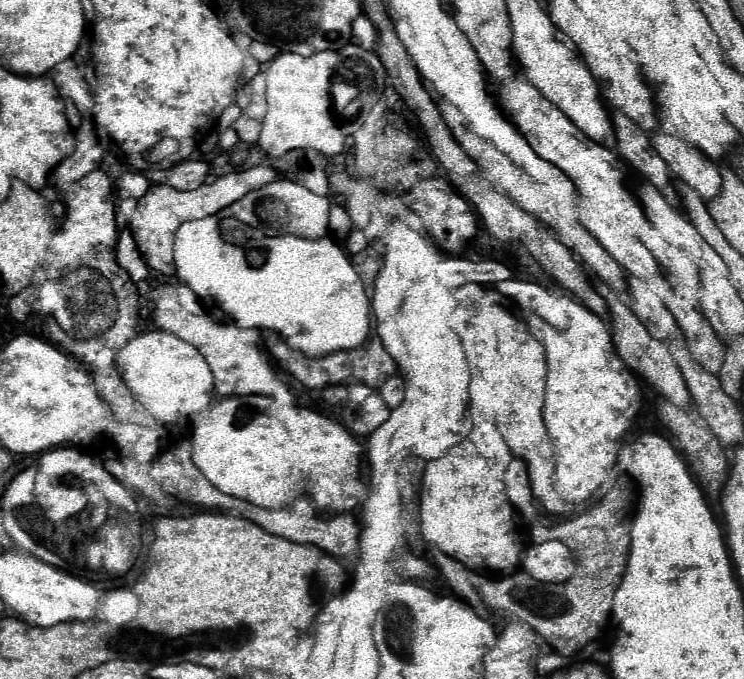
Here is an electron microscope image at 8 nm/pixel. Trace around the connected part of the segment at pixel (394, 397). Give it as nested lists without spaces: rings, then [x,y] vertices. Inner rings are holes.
[[[391,376],[381,388],[381,396],[391,410],[401,404],[403,394],[405,394],[405,386],[403,386],[403,380],[399,376]]]

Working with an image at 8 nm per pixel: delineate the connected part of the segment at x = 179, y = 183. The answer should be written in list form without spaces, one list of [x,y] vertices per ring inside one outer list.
[[[183,160],[175,164],[173,168],[157,168],[157,170],[147,170],[145,176],[151,178],[153,182],[169,184],[177,190],[195,190],[203,184],[207,174],[207,164],[197,162],[197,160]]]

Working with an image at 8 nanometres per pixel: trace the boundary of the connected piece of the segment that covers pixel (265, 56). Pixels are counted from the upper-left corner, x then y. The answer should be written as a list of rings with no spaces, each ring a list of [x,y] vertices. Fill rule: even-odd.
[[[251,42],[249,52],[251,52],[259,62],[269,62],[269,60],[273,60],[273,58],[279,54],[279,50],[277,50],[275,46],[263,44],[263,42]]]

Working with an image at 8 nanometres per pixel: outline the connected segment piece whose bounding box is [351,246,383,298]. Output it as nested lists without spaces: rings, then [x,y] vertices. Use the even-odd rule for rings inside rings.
[[[367,246],[361,254],[353,256],[351,258],[353,266],[355,266],[355,272],[359,274],[363,286],[365,286],[365,292],[367,296],[371,298],[371,290],[373,290],[373,278],[375,278],[375,272],[381,268],[381,254],[375,252],[373,246]]]

